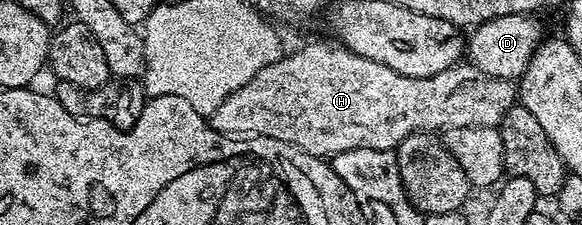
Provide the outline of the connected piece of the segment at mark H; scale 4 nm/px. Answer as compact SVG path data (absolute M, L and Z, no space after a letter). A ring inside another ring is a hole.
M312 42L309 46L304 46L301 50L294 51L289 58L288 55L281 56L274 64L262 68L262 72L258 72L249 82L242 84L242 88L230 92L230 96L226 96L224 103L210 116L210 124L220 134L243 136L246 138L273 138L274 140L282 140L286 144L296 146L298 149L304 150L316 158L328 160L335 155L347 150L353 150L354 148L395 150L402 140L406 140L406 136L417 132L443 132L449 128L499 127L502 116L506 116L506 112L511 106L517 105L518 102L518 86L515 81L507 78L495 78L471 64L457 64L446 68L442 72L438 72L434 76L415 78L414 76L402 76L398 72L394 72L394 68L386 68L386 64L378 64L374 60L366 60L362 56L358 56L353 50L344 49L343 45L335 45L327 46L324 42Z

